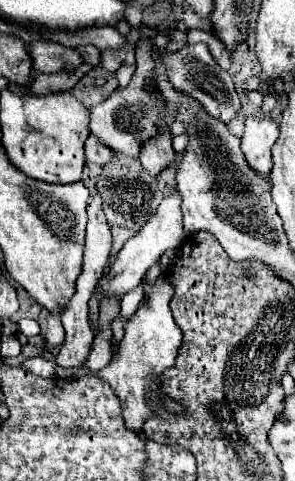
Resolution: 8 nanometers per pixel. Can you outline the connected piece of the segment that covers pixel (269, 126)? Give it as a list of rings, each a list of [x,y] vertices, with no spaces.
[[[246,118],[246,128],[242,134],[242,152],[248,166],[260,174],[268,176],[272,170],[272,146],[278,140],[278,126],[270,118]]]

